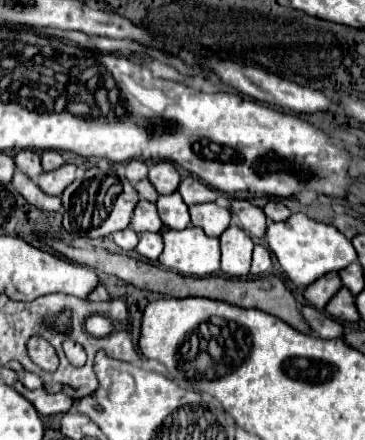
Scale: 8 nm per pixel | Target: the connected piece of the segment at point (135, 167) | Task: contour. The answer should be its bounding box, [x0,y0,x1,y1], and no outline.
[125,160,147,184]

